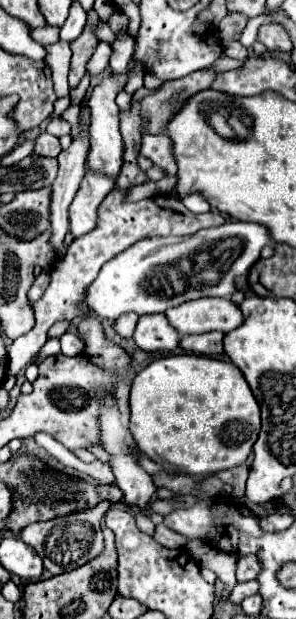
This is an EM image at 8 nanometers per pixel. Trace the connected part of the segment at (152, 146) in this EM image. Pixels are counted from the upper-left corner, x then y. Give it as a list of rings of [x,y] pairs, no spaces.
[[[143,134],[143,144],[139,150],[141,156],[149,158],[153,162],[153,166],[165,170],[165,176],[171,178],[177,172],[177,164],[173,162],[173,154],[171,154],[171,142],[165,136],[147,136]]]

